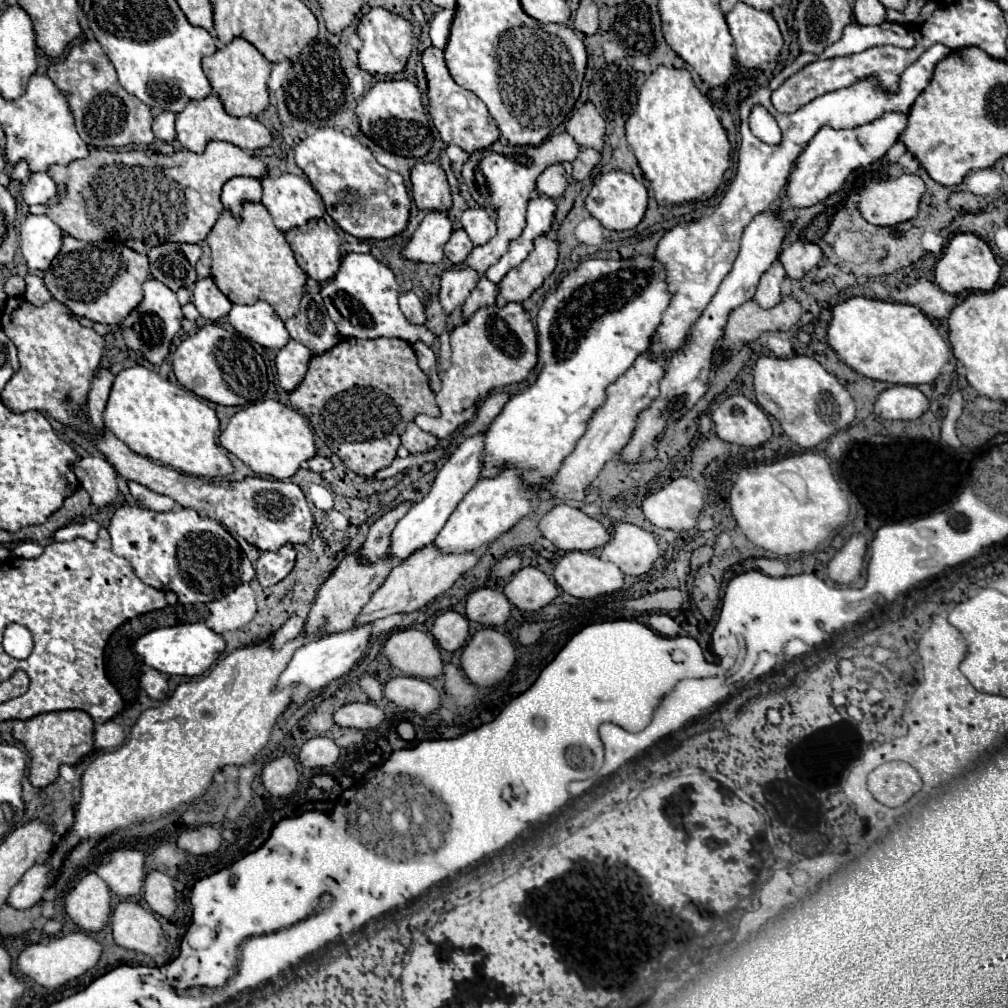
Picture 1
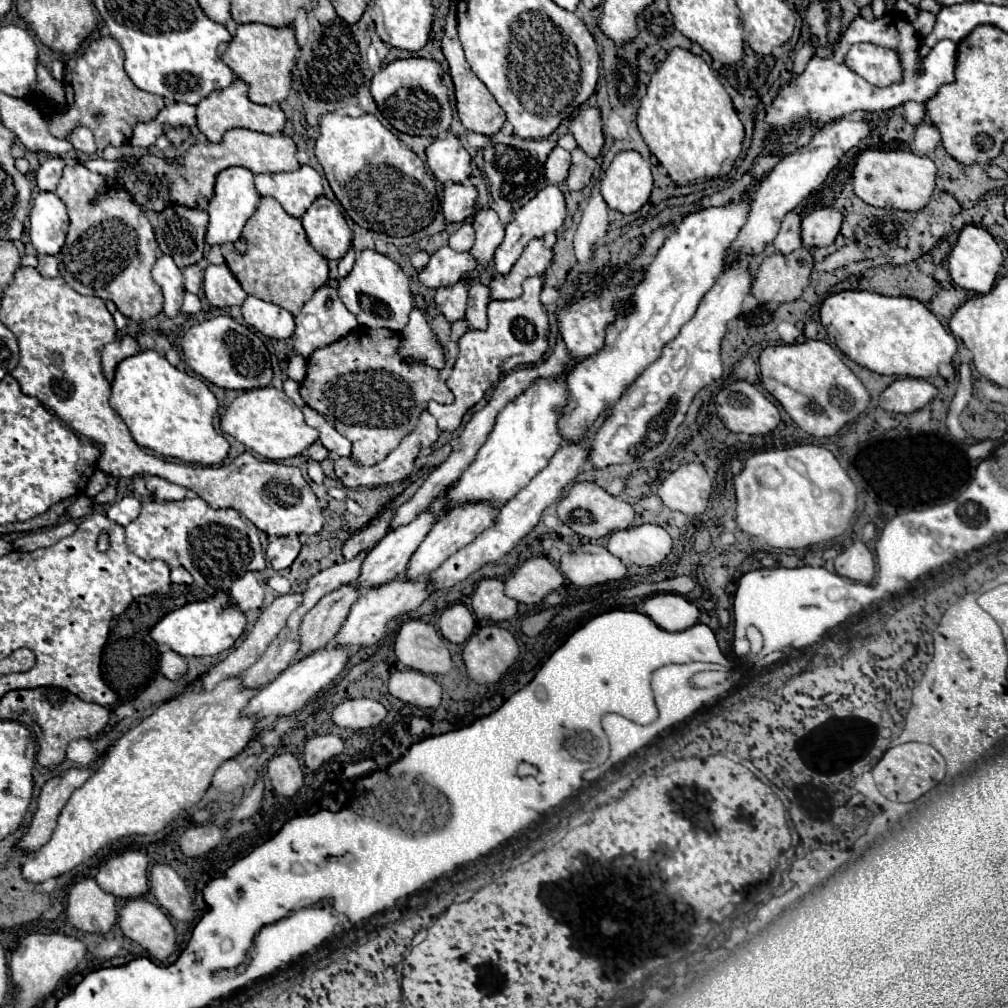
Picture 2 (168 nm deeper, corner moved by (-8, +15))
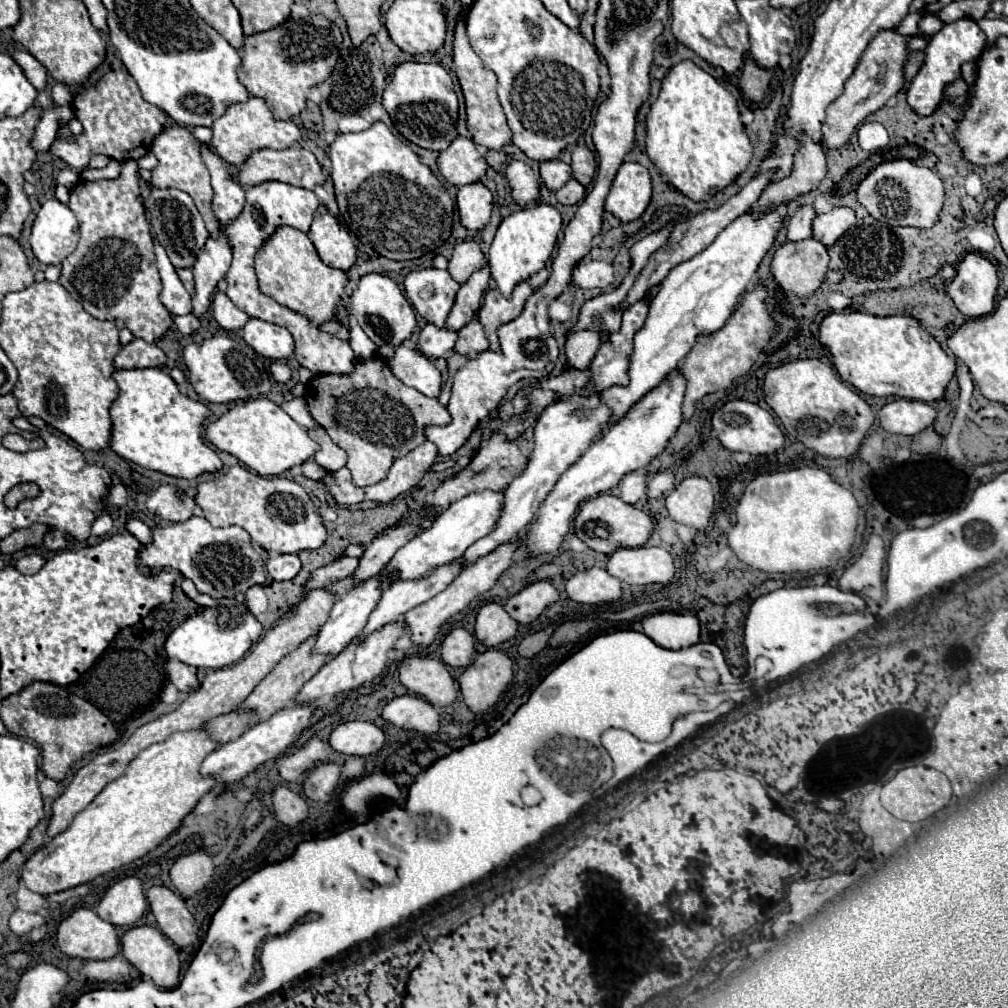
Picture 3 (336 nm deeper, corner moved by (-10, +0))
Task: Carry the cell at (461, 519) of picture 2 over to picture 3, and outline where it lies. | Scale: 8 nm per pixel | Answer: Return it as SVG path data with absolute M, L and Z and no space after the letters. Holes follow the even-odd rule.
M454 560L446 566L436 568L428 578L422 580L406 580L390 584L376 604L374 612L370 614L366 626L358 634L358 640L362 642L370 632L376 632L378 628L396 622L402 618L410 608L416 608L418 604L434 598L440 594L460 572L460 560Z

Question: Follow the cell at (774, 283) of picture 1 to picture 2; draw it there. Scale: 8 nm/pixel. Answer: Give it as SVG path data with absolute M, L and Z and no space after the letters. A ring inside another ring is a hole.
M788 213L782 221L782 227L772 243L776 247L776 253L792 253L796 249L802 247L802 241L800 241L800 215L798 213Z

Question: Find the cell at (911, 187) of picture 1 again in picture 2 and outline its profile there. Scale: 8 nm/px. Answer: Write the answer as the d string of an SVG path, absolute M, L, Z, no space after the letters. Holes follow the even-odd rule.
M864 151L852 173L856 195L874 207L894 207L900 211L920 211L934 191L936 165L928 157L910 151Z

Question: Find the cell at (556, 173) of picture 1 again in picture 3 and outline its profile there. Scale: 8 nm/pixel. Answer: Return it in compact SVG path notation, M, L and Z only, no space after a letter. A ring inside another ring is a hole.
M546 160L540 162L540 178L546 188L558 190L572 178L572 168L562 160Z

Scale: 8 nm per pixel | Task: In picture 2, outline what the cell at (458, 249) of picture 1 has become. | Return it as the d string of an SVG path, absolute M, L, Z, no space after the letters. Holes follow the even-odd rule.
M464 221L464 223L452 233L448 245L450 245L452 249L456 249L456 251L468 251L468 249L472 249L472 245L474 245L474 227L472 227L468 221Z

